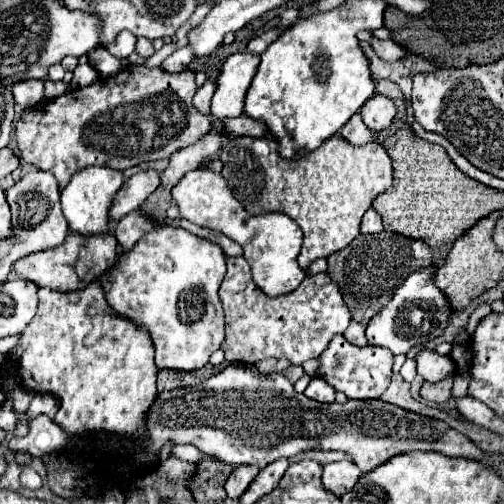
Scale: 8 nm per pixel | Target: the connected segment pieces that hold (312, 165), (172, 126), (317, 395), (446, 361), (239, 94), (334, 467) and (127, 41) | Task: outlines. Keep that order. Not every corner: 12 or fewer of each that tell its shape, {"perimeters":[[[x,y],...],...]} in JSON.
{"perimeters":[[[232,137],[222,177],[250,215],[304,231],[300,267],[344,249],[392,185],[378,143],[282,161]],[[128,65],[26,109],[26,163],[168,159],[210,129],[188,69]],[[314,377],[304,395],[320,403],[334,403],[336,391]],[[420,351],[418,375],[438,383],[456,373],[450,355]],[[230,55],[210,117],[238,117],[260,55]],[[352,461],[324,465],[322,483],[342,497],[362,471]],[[122,31],[108,49],[114,57],[126,59],[134,51],[136,37]]]}

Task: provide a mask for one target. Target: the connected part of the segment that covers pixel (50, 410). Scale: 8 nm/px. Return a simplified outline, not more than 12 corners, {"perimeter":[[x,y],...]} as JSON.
{"perimeter":[[36,393],[26,415],[34,419],[58,411],[58,401],[50,393]]}

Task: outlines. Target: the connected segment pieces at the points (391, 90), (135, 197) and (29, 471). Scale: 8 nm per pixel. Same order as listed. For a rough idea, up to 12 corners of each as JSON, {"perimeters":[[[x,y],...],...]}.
{"perimeters":[[[376,79],[376,93],[388,95],[398,109],[396,121],[402,125],[406,103],[396,83]],[[140,171],[118,189],[110,221],[120,221],[154,193],[160,175]],[[31,467],[22,472],[20,483],[36,490],[43,480]]]}

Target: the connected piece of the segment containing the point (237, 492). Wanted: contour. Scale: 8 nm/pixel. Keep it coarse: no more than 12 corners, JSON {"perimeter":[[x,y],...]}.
{"perimeter":[[236,465],[226,479],[230,499],[240,499],[258,467]]}

